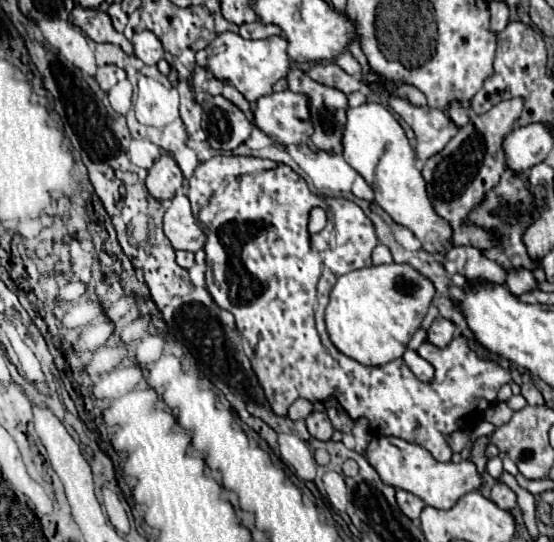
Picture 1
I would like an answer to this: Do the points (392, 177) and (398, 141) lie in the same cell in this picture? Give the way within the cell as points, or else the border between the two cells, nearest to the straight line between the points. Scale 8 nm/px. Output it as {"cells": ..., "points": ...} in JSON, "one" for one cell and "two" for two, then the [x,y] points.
{"cells":"one","points":[[390,159]]}

